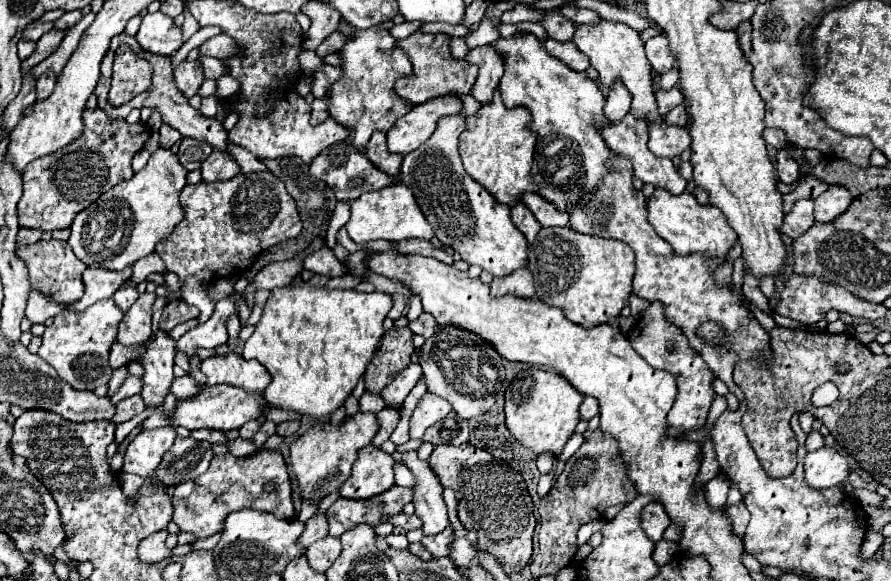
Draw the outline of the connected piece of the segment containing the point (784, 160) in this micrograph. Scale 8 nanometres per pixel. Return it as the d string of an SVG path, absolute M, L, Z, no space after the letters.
M788 148L778 150L776 162L778 162L776 172L778 172L778 180L780 180L780 182L790 184L790 182L798 180L798 176L800 176L800 174L798 174L798 164L788 156Z

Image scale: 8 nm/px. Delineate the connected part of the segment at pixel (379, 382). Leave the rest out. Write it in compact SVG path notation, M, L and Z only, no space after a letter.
M392 328L382 336L382 346L376 360L368 366L364 374L366 390L372 394L382 394L382 390L392 382L392 374L400 374L414 352L412 344L414 332L410 328Z

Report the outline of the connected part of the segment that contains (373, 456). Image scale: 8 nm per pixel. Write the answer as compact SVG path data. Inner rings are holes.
M374 444L358 450L350 478L342 484L340 496L344 498L372 498L382 494L394 484L394 458Z

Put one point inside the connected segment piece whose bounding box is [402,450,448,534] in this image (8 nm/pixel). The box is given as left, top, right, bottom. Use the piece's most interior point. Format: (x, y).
(430, 507)

